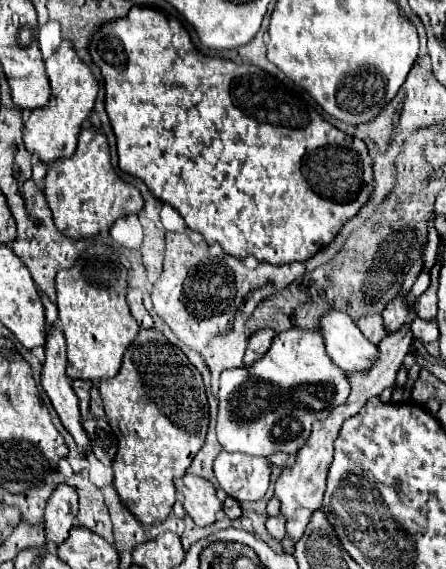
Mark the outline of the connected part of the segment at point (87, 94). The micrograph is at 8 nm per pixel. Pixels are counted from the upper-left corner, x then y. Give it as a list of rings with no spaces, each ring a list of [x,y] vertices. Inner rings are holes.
[[[62,40],[58,50],[46,60],[46,72],[52,86],[50,102],[44,108],[36,108],[28,122],[24,124],[22,136],[28,152],[36,154],[42,162],[50,164],[58,158],[68,158],[74,154],[78,144],[80,126],[94,108],[94,100],[98,96],[98,80],[90,72],[90,68],[80,60],[70,40]]]

